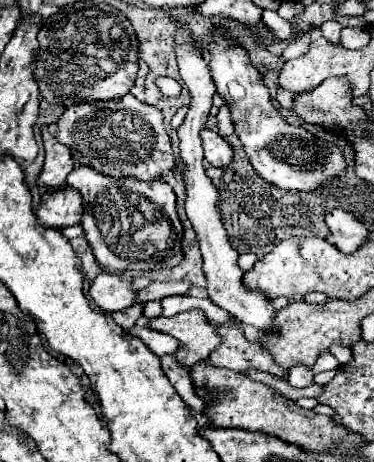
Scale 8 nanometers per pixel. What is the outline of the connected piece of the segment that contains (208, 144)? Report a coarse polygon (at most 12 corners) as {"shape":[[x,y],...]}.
{"shape":[[202,129],[204,157],[210,165],[226,167],[232,147],[212,129]]}

